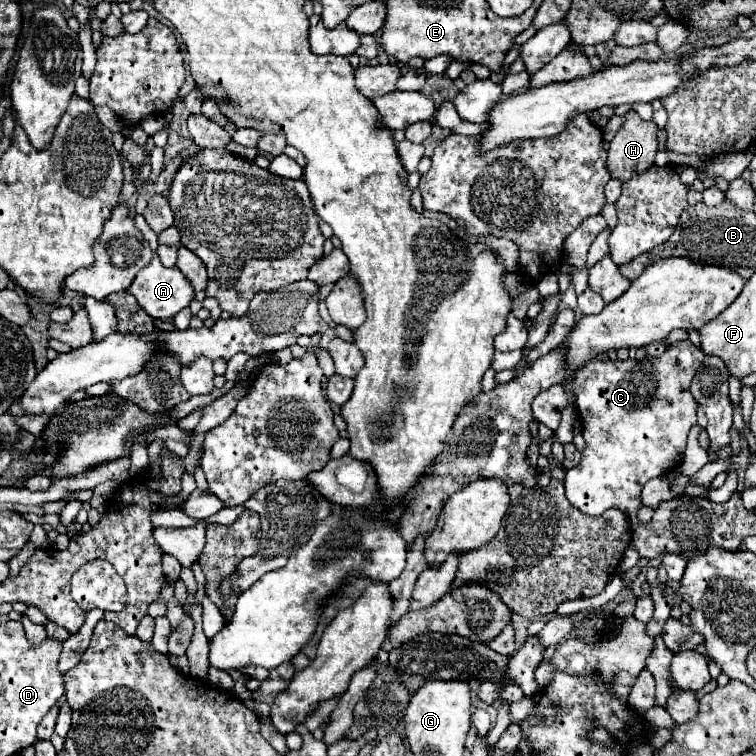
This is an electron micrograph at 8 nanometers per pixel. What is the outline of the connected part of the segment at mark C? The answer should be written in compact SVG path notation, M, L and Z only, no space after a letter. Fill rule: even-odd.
M690 340L678 342L672 348L668 348L662 356L650 358L646 356L644 360L590 360L586 366L578 368L574 374L574 396L576 396L576 406L578 414L584 426L584 440L586 440L586 450L582 452L582 460L576 468L566 470L564 486L566 486L566 498L568 502L578 508L580 512L588 516L600 516L602 512L610 508L622 510L632 528L640 524L636 518L638 508L640 508L640 492L642 486L658 478L662 474L672 472L676 466L682 464L678 460L684 454L686 448L686 438L690 428L696 424L696 400L690 394L690 382L700 368L704 360L704 354L698 346L694 346Z

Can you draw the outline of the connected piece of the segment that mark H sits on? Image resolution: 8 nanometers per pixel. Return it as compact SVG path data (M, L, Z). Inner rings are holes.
M636 112L626 114L624 126L616 132L608 148L606 168L610 178L628 182L634 174L646 172L654 166L658 152L658 126L642 120Z

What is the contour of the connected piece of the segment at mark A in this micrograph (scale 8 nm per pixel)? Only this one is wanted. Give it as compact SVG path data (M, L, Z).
M156 254L152 262L138 272L128 292L152 318L172 318L194 300L190 280L178 268L164 268Z

